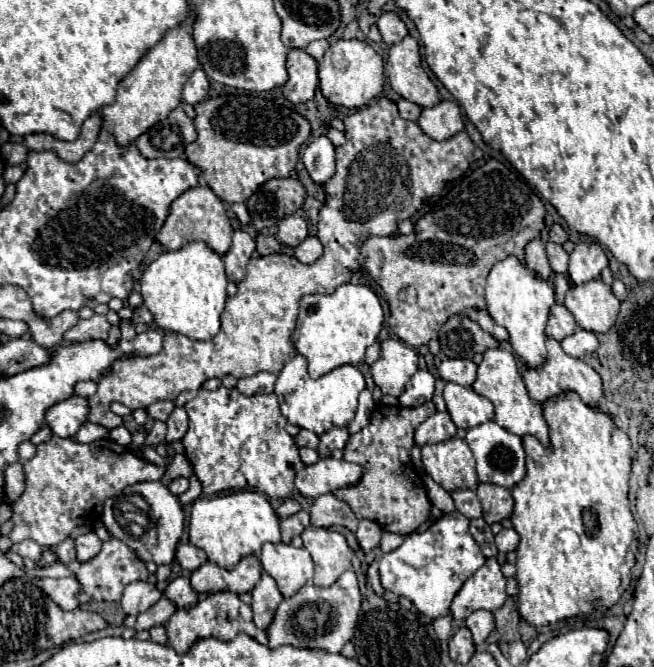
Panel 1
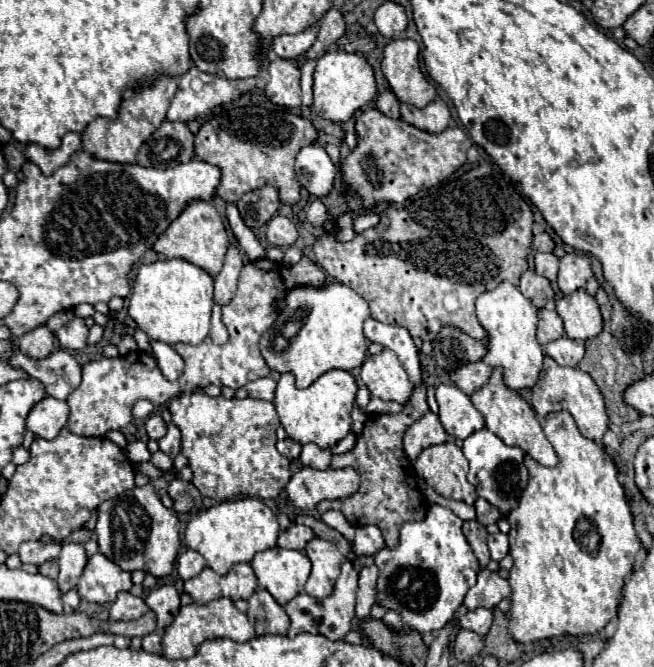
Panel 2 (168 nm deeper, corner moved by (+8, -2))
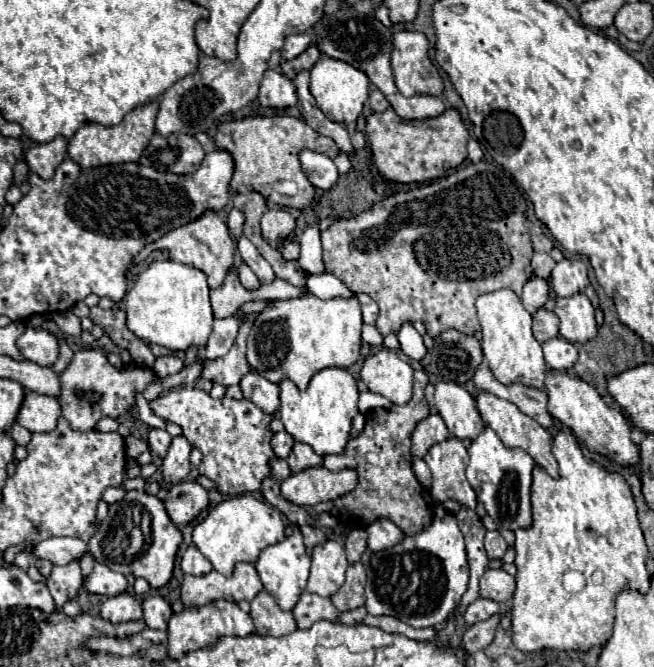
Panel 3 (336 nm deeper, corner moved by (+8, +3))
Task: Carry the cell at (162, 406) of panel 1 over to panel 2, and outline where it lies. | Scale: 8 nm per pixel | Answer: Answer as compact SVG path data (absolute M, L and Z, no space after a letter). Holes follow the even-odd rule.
M154 412L154 414L150 414L146 418L146 432L154 440L160 440L166 434L166 424L164 424L164 420L162 420L162 416L158 412Z

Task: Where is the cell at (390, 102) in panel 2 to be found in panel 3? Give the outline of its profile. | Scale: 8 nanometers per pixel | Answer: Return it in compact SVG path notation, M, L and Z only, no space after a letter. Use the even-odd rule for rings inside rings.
M372 89L372 91L370 91L368 105L370 105L370 109L376 111L376 113L382 113L382 111L386 111L386 109L390 107L390 103L386 101L386 97L384 97L378 89Z

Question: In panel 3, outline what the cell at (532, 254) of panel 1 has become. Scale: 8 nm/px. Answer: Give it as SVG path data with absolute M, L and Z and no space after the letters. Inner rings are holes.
M534 277L530 279L526 285L524 285L524 293L522 293L522 305L526 307L526 311L530 315L534 315L548 299L548 281L546 279L540 279L540 277Z

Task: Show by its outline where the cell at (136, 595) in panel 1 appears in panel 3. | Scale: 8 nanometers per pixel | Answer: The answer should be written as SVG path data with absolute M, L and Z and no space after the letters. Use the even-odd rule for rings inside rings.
M122 593L116 597L108 597L100 605L100 617L110 623L126 623L126 621L138 621L142 617L142 605L138 597Z

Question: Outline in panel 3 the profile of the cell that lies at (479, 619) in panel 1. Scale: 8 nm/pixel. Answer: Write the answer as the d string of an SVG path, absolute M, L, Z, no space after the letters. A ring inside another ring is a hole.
M478 597L478 599L464 611L464 619L466 619L468 625L474 625L474 623L478 623L478 621L484 621L484 619L492 617L492 615L498 613L498 611L500 611L500 605L498 605L496 601Z

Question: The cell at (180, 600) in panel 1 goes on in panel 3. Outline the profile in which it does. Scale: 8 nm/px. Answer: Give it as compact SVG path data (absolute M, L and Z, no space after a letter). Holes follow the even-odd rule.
M146 595L144 603L142 603L142 609L144 609L144 621L146 621L146 625L150 629L166 631L168 619L172 617L172 609L170 609L170 605L166 603L164 597L160 597L160 595Z

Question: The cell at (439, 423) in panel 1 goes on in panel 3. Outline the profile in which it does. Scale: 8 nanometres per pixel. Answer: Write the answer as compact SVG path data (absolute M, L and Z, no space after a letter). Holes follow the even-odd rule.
M438 413L428 415L426 419L422 419L412 435L412 455L414 457L424 457L432 445L448 439L450 433L442 421L442 417Z

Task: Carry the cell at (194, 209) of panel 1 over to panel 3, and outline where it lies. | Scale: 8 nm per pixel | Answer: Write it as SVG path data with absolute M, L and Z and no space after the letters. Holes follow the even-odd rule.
M206 211L200 219L188 223L180 229L174 229L174 231L166 233L164 237L160 237L148 249L152 249L152 251L154 249L168 249L170 259L204 271L206 277L208 277L208 287L210 289L220 287L220 283L224 283L224 275L228 275L228 271L234 269L234 241L230 237L230 231L228 231L226 223L214 211Z

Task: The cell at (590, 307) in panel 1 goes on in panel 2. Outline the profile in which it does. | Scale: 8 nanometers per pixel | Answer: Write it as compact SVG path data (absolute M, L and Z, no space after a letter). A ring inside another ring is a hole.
M578 288L572 296L556 300L556 312L564 320L566 336L572 340L596 338L602 332L602 314L594 296L584 288Z

